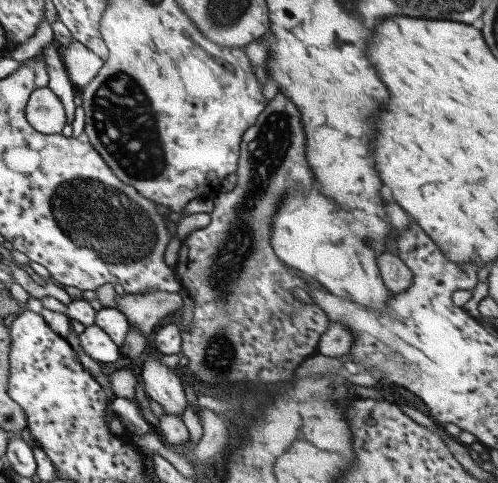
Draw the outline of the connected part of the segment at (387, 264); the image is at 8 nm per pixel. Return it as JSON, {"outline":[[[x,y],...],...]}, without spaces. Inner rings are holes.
{"outline":[[[384,251],[375,255],[379,275],[390,293],[404,292],[410,286],[410,269],[396,256]]]}

